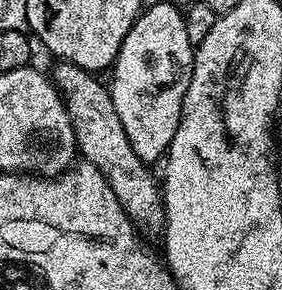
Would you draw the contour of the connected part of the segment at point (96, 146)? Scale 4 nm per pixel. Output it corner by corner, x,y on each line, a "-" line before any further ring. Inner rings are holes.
58,61
53,65
54,85
62,94
62,100
68,109
68,117
72,121
81,156
102,170
135,228
143,232
161,232
166,226
166,206
162,204
159,180
154,180
154,175
150,172
153,170
140,157
136,157
128,141
128,135
124,133
124,125
120,125
116,105
112,105
109,86
105,82
98,83
97,74
80,69
71,63

